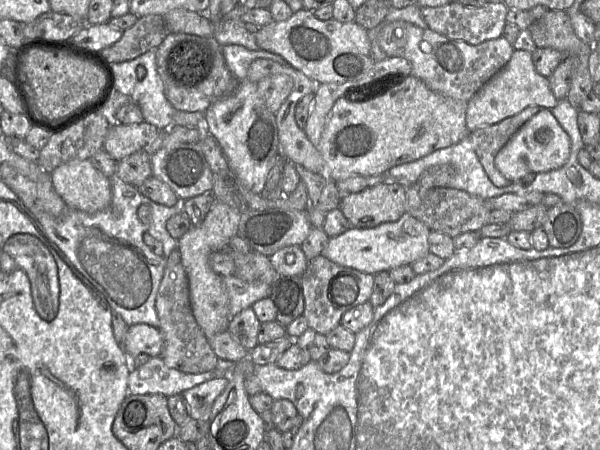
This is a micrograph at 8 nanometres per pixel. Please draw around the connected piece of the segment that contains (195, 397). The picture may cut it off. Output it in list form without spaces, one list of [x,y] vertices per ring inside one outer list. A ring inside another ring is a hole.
[[[227,377],[214,378],[183,392],[181,395],[186,401],[188,415],[197,421],[208,421],[215,399],[226,388],[228,381]]]

